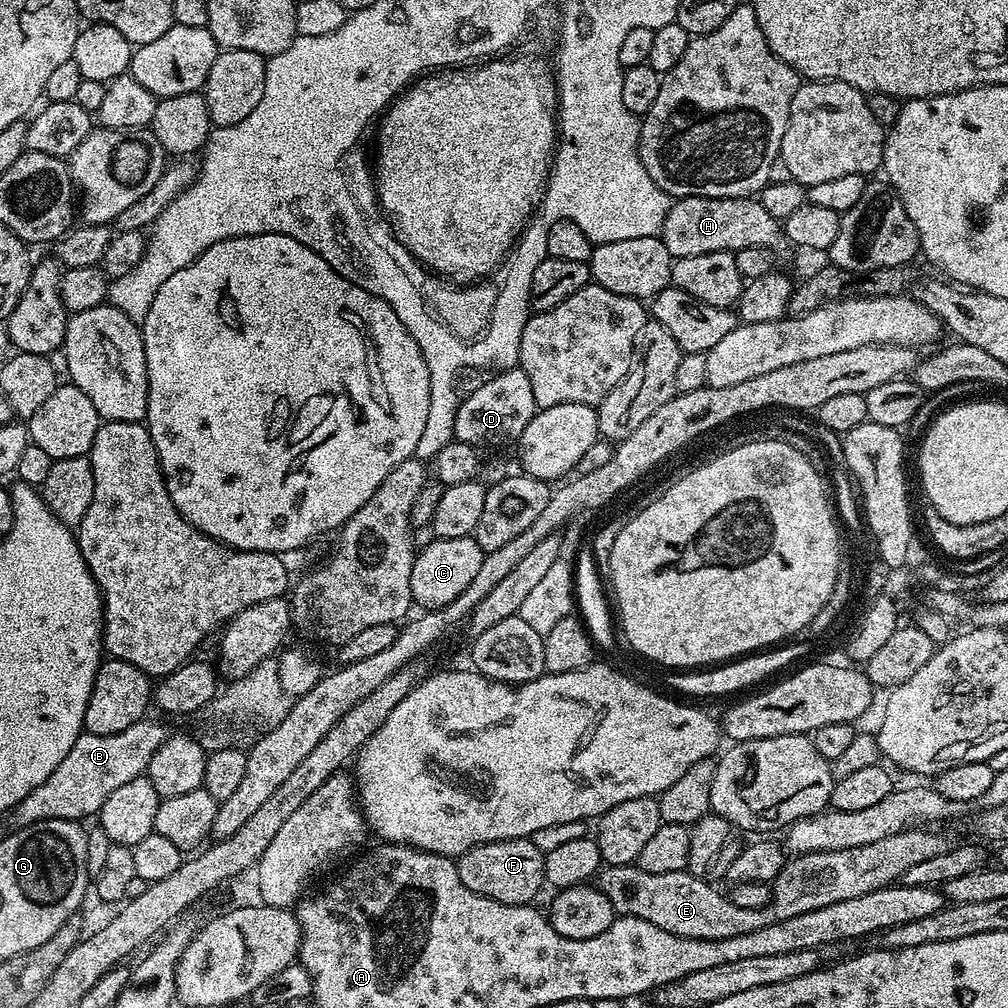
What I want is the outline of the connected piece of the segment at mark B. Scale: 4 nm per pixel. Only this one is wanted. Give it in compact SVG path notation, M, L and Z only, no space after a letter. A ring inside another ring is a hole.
M152 719L139 720L134 722L134 726L126 726L126 730L114 734L81 732L74 746L70 746L70 754L58 762L54 774L50 774L42 786L30 790L30 794L16 804L10 814L11 827L25 828L34 822L54 818L83 821L84 816L95 817L106 798L110 798L118 786L126 786L126 782L147 773L150 758L154 758L158 746L162 746L169 736L169 729L164 729Z

